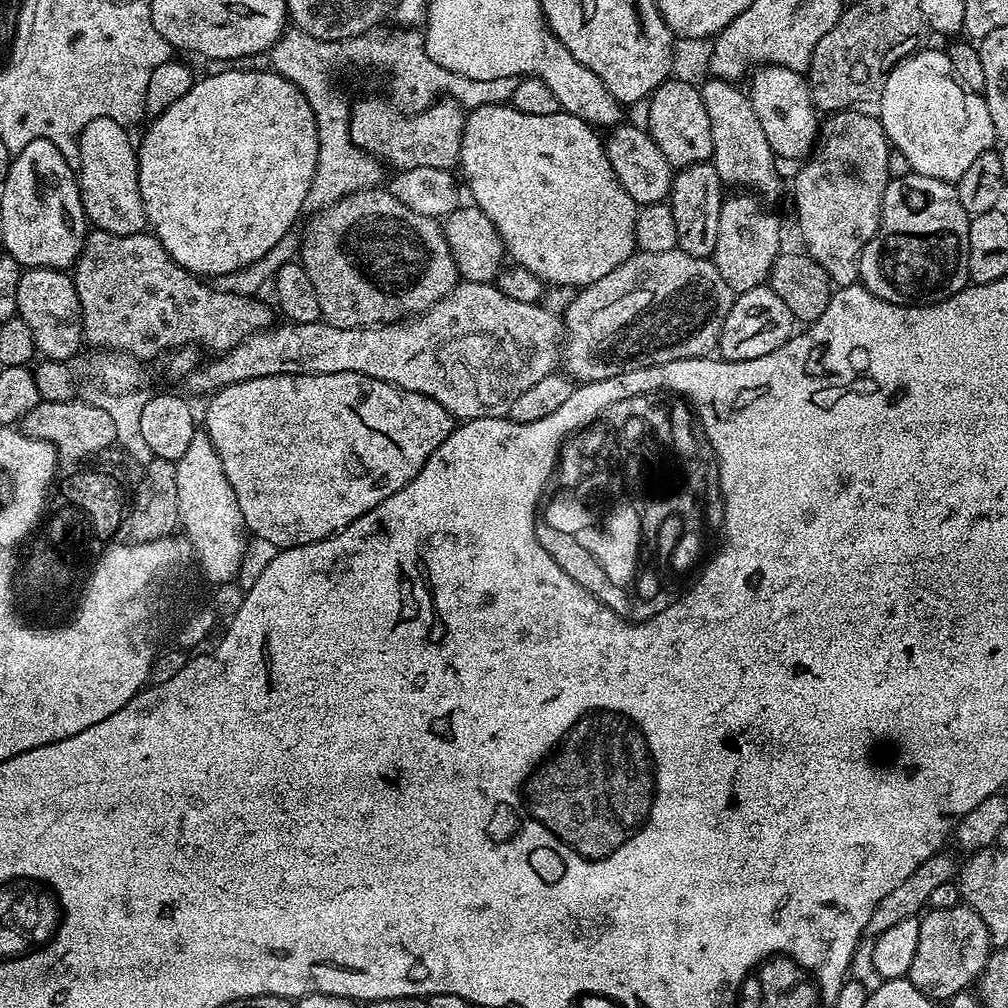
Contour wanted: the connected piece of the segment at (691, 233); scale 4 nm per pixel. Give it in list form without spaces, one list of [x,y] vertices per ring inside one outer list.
[[[710,163],[691,164],[679,169],[672,178],[672,195],[670,203],[674,210],[674,227],[678,230],[676,247],[681,252],[694,258],[709,259],[714,254],[714,246],[718,246],[718,214],[726,199],[726,185],[718,178],[718,170]]]

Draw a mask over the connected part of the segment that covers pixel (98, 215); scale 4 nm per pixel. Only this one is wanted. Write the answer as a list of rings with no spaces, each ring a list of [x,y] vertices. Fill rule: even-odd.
[[[108,116],[91,119],[83,127],[79,136],[79,158],[78,183],[80,185],[80,197],[83,200],[85,217],[89,223],[96,228],[104,229],[112,234],[134,234],[143,231],[147,227],[147,216],[144,203],[141,200],[140,183],[137,172],[137,149],[135,143],[131,142],[127,133],[127,127],[114,122]]]

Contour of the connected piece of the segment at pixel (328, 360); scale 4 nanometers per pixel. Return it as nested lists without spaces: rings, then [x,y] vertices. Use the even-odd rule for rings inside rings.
[[[464,280],[452,285],[448,300],[444,300],[444,303],[440,304],[440,307],[436,308],[431,316],[428,316],[428,320],[423,320],[420,324],[407,325],[404,333],[396,333],[389,324],[377,324],[374,328],[335,328],[333,324],[327,322],[315,324],[284,322],[281,323],[281,328],[273,326],[264,329],[262,332],[256,332],[244,339],[237,348],[224,354],[224,364],[220,364],[220,368],[212,368],[212,384],[217,384],[219,388],[225,388],[227,384],[237,384],[263,376],[313,376],[314,374],[338,374],[339,372],[366,374],[376,380],[376,372],[378,374],[388,372],[380,364],[386,362],[386,366],[388,366],[388,362],[392,362],[392,360],[396,362],[396,374],[390,374],[390,376],[398,376],[398,380],[402,382],[408,376],[406,368],[412,370],[418,364],[428,366],[428,362],[416,360],[416,358],[420,358],[418,348],[424,348],[424,344],[432,342],[430,336],[434,334],[434,330],[438,326],[446,326],[452,318],[462,320],[462,324],[464,322],[468,324],[470,318],[482,320],[482,326],[486,328],[486,332],[492,334],[492,344],[496,344],[496,350],[502,352],[502,348],[504,348],[504,354],[494,354],[490,362],[488,360],[476,360],[476,356],[472,354],[470,358],[466,356],[466,360],[462,358],[462,364],[458,364],[456,368],[442,368],[440,366],[438,372],[414,373],[420,380],[418,392],[434,398],[434,402],[441,404],[457,421],[467,422],[478,418],[490,418],[490,412],[493,412],[496,416],[507,417],[510,406],[514,406],[514,401],[523,392],[530,390],[530,386],[534,386],[534,382],[546,378],[546,374],[557,371],[558,361],[562,356],[562,320],[559,315],[550,313],[541,303],[531,304],[530,302],[517,302],[515,298],[506,298],[506,294],[502,294],[502,290],[498,290],[495,283],[479,284],[478,282]],[[390,338],[394,340],[394,346],[398,346],[402,342],[400,350],[406,350],[406,352],[380,352],[380,350],[388,348],[386,340],[390,340]]]

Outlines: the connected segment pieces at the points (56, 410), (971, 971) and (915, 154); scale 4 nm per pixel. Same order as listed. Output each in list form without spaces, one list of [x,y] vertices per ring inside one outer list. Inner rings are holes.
[[[83,398],[67,400],[66,402],[50,402],[41,400],[30,414],[21,418],[18,425],[19,431],[25,432],[30,438],[38,438],[50,446],[54,446],[57,457],[64,460],[68,466],[76,466],[81,462],[88,462],[91,456],[107,450],[111,444],[117,443],[116,425],[117,417],[112,413],[102,410],[98,406],[89,404]],[[79,460],[84,460],[80,461]]]
[[[967,906],[933,908],[923,913],[918,932],[918,950],[906,977],[933,1001],[948,1002],[960,992],[971,989],[994,951],[990,930],[974,909]]]
[[[924,51],[913,52],[906,59],[899,60],[890,70],[878,101],[878,119],[888,135],[889,145],[906,156],[915,175],[955,182],[962,178],[962,174],[966,174],[966,170],[973,164],[974,158],[978,158],[978,154],[993,151],[998,137],[985,97],[979,92],[968,91],[956,79],[947,51]]]

